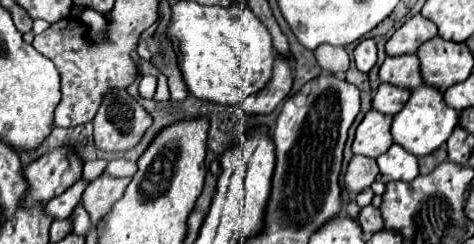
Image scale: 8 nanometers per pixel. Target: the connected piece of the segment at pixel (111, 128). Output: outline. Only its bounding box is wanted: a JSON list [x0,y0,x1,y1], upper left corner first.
[93,88,151,152]

